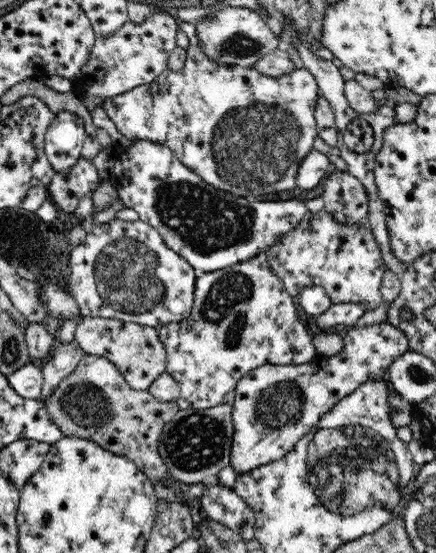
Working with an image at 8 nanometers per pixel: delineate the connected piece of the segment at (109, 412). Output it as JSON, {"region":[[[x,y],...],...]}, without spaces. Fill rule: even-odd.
{"region":[[[88,354],[71,375],[55,385],[44,405],[63,437],[84,439],[131,459],[153,484],[163,483],[166,487],[184,484],[172,476],[158,449],[164,425],[181,410],[178,402],[165,402],[156,399],[149,390],[131,388],[108,359]]]}

